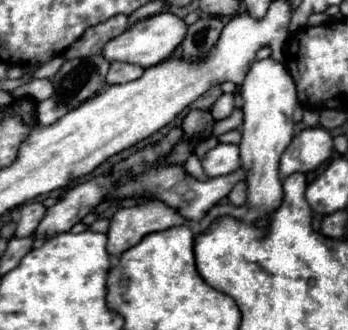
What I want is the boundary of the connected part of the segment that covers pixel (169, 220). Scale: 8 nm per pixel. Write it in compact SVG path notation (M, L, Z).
M157 200L139 204L139 206L119 208L109 220L107 252L113 258L119 258L123 252L139 244L143 236L155 230L167 230L179 224L187 224L187 220L179 216L173 208Z

